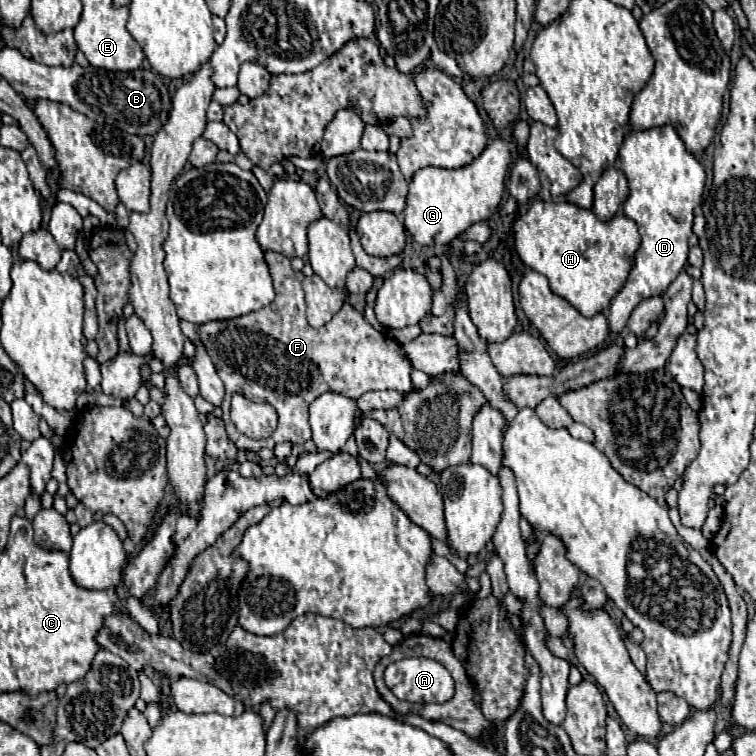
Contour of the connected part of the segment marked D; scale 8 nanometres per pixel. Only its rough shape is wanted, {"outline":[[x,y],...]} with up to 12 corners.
{"outline":[[670,124],[630,130],[622,210],[642,244],[610,302],[622,332],[684,270],[702,162]]}

